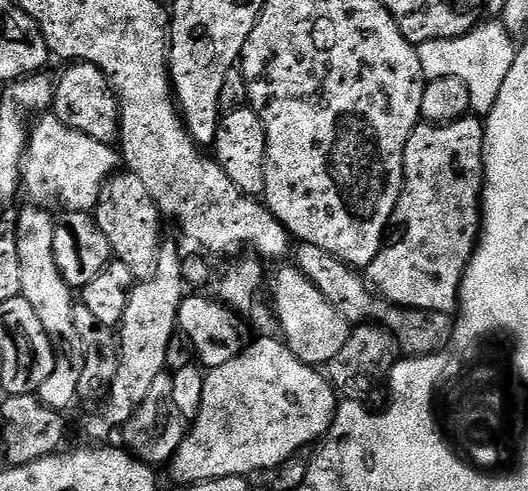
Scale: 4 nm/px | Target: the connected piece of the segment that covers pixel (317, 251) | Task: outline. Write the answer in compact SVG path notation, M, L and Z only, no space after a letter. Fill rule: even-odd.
M301 243L294 252L299 270L310 280L330 304L351 324L360 320L370 320L372 324L386 329L396 339L399 351L409 356L413 350L426 350L430 354L440 354L452 342L452 332L456 329L455 317L449 313L430 311L419 307L397 305L376 295L365 277L353 267L342 262L331 253L324 252L316 245ZM360 274L360 275L359 275Z

